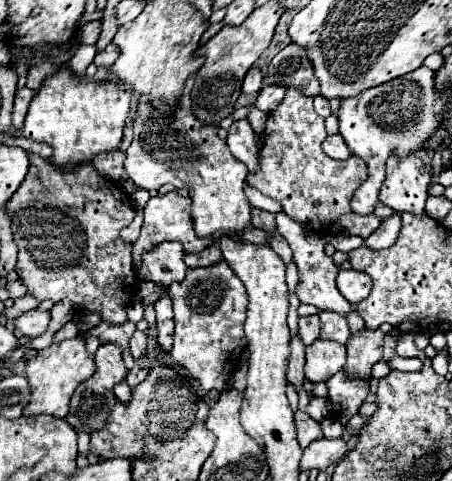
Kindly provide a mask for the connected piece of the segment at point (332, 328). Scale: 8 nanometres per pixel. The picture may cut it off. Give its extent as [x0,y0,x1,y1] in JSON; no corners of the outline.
[318,310,350,344]

